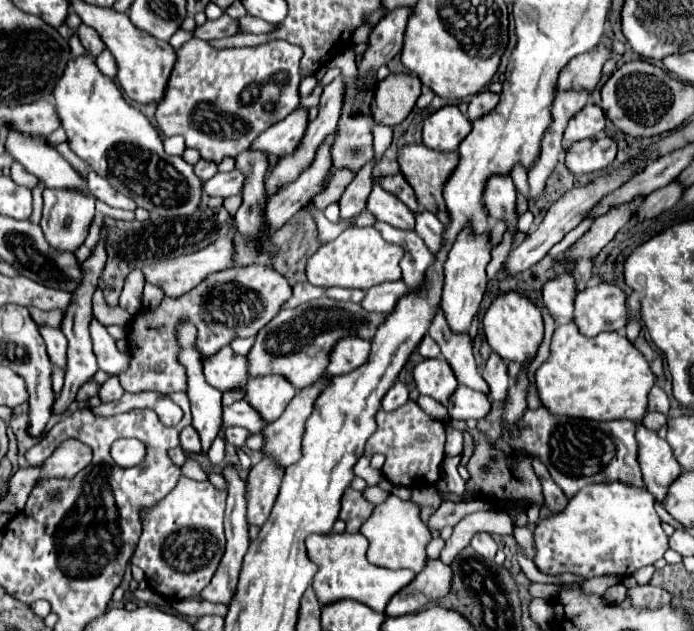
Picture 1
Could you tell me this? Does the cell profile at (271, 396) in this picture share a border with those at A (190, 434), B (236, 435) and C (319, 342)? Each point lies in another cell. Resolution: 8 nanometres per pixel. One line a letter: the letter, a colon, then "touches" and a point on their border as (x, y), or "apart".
A: apart
B: apart
C: touches (277, 374)

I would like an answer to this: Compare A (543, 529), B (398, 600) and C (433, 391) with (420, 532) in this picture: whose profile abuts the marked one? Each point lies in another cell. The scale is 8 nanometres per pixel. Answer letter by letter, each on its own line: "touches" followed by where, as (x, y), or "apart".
A: apart
B: touches (422, 567)
C: apart

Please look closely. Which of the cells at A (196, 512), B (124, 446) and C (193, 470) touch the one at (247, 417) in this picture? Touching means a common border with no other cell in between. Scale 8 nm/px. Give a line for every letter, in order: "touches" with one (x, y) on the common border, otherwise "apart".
A: apart
B: apart
C: apart

